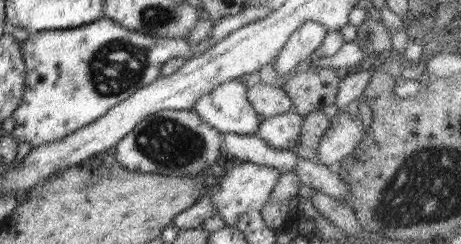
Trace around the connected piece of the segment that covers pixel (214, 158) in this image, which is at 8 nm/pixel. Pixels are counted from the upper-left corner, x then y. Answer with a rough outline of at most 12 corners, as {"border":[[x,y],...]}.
{"border":[[186,109],[144,117],[118,144],[128,170],[218,162],[222,133]]}

